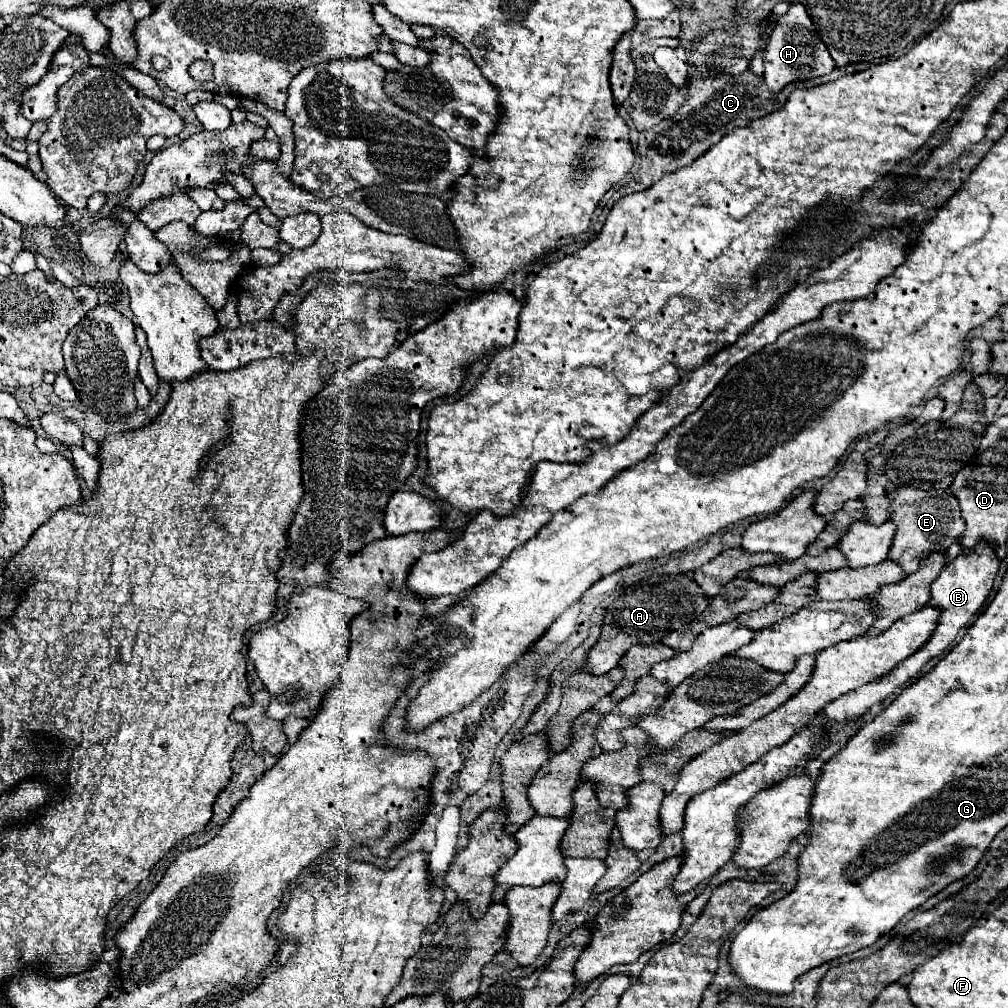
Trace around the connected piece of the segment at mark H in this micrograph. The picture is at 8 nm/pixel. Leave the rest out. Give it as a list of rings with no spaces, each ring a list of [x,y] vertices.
[[[793,2],[789,6],[789,12],[785,16],[781,16],[769,36],[769,44],[765,48],[765,84],[771,92],[779,92],[783,90],[787,84],[797,82],[797,80],[813,80],[819,78],[823,74],[829,74],[837,64],[831,60],[831,54],[827,52],[827,46],[823,44],[823,40],[819,38],[819,34],[815,32],[815,26],[809,18],[809,14],[805,12],[805,8],[801,8],[799,2]]]

